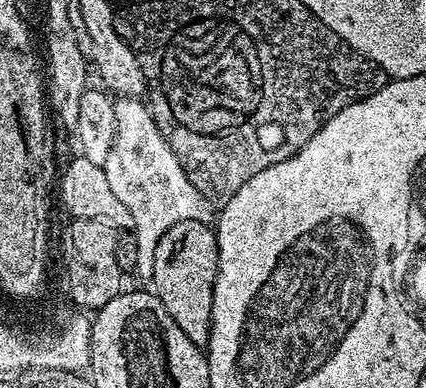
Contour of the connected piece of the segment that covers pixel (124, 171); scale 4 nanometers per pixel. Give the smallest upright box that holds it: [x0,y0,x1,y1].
[104,97,215,280]

